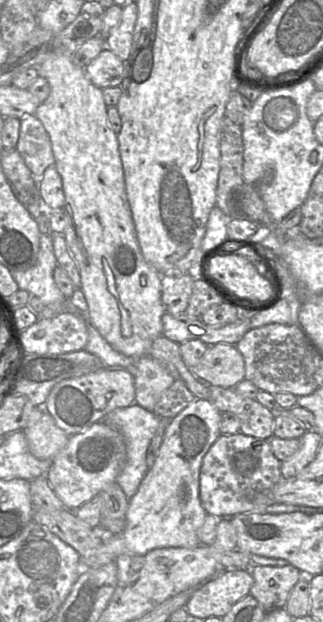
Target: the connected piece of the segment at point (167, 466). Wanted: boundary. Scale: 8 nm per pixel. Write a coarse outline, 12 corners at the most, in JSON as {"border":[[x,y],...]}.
{"border":[[196,398],[166,422],[124,530],[80,574],[157,548],[195,548],[203,457],[220,413]]}

